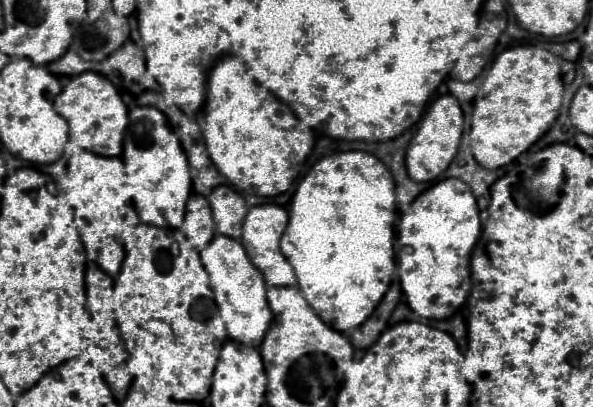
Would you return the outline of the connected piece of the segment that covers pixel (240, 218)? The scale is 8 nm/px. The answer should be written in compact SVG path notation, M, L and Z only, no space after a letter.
M222 184L210 192L208 202L212 206L217 234L240 238L242 222L244 222L244 216L248 214L248 206L244 198L230 186Z

